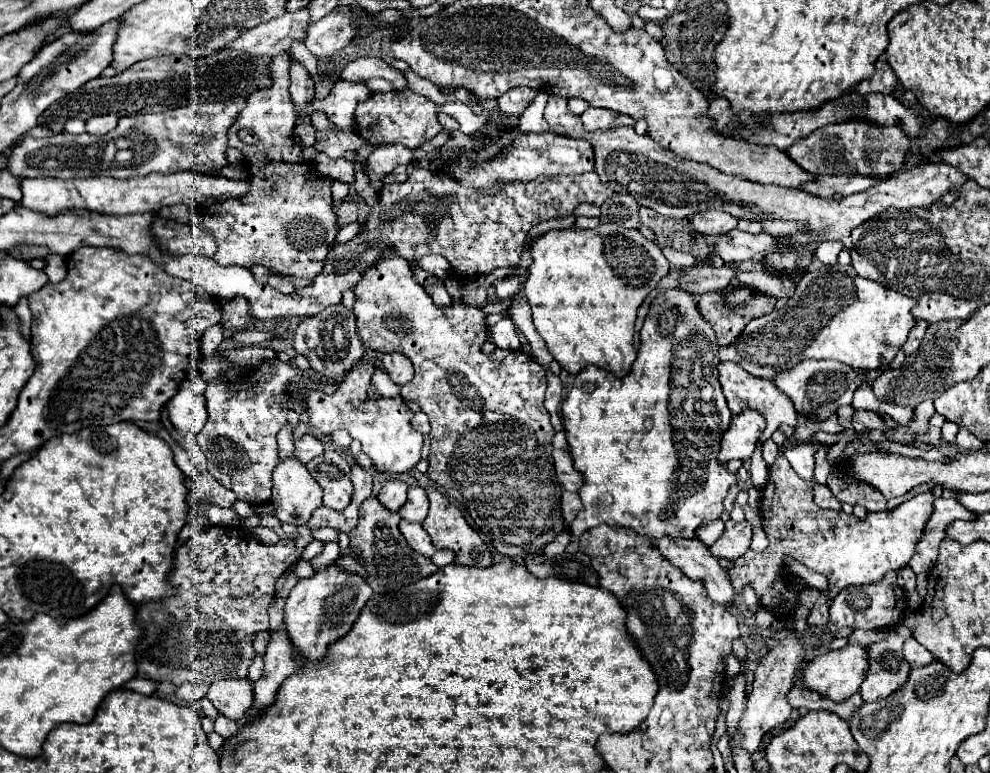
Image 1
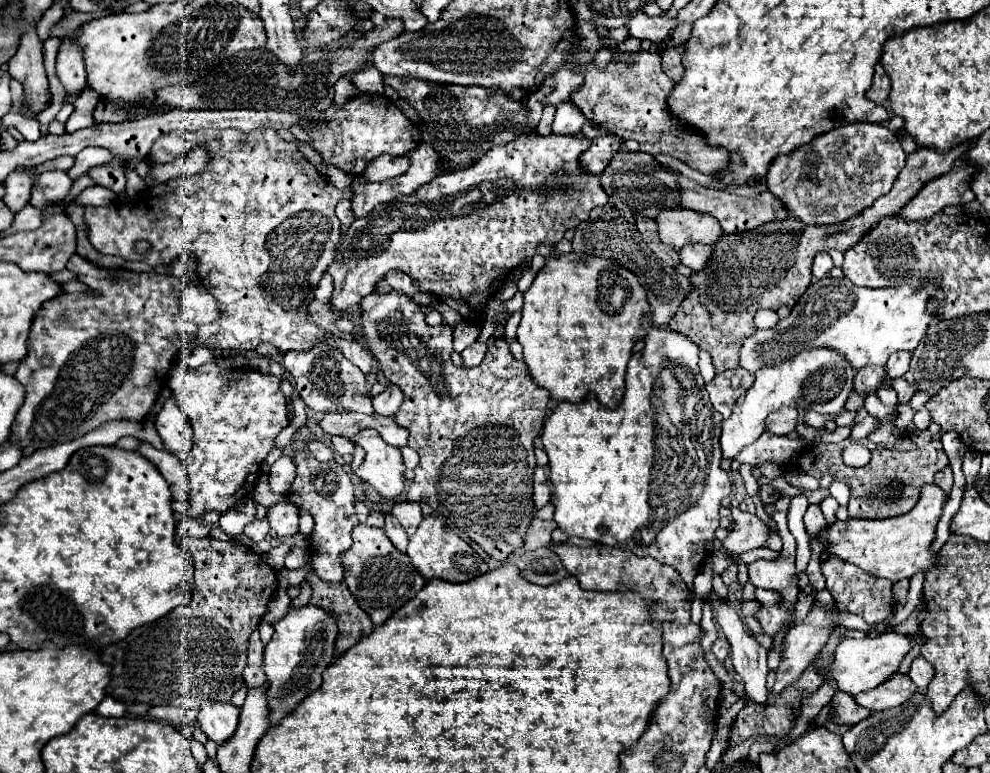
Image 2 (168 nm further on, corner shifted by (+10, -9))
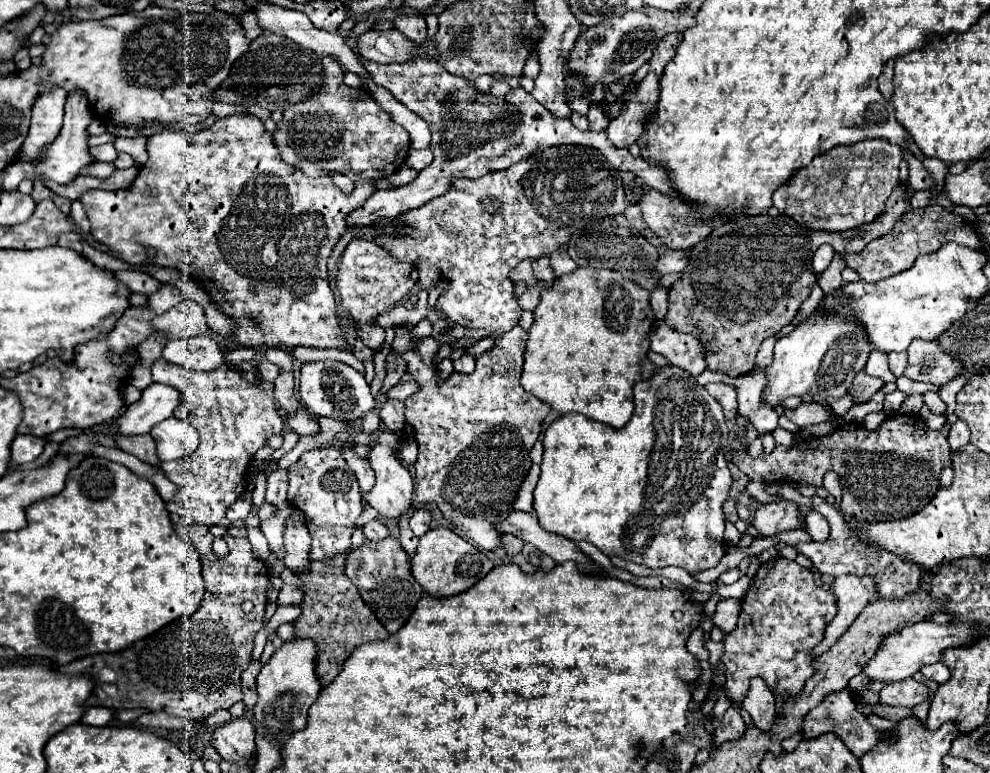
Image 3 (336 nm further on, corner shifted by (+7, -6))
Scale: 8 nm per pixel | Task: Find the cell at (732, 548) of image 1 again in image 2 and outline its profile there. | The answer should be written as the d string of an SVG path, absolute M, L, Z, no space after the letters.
M733 508L731 512L735 518L735 528L731 530L729 538L723 540L723 546L731 554L741 554L765 546L765 542L769 540L769 526L751 512L741 512L739 508Z

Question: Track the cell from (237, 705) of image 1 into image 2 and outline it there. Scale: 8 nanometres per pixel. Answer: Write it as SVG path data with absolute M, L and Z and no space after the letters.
M207 702L197 716L199 728L207 734L209 740L215 744L227 742L239 724L239 708L233 704L221 704L221 702Z

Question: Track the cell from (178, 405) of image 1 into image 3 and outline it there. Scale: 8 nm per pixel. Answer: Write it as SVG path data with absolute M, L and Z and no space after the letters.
M178 417L164 419L150 431L150 435L156 441L158 457L162 461L184 459L192 455L198 447L198 433L192 429L190 423Z

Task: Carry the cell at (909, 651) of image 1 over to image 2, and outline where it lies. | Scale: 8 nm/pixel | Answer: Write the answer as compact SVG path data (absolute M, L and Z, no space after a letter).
M917 656L911 664L911 672L909 672L909 678L917 684L917 688L923 692L927 688L927 684L933 680L935 676L935 668L923 658L923 656Z

